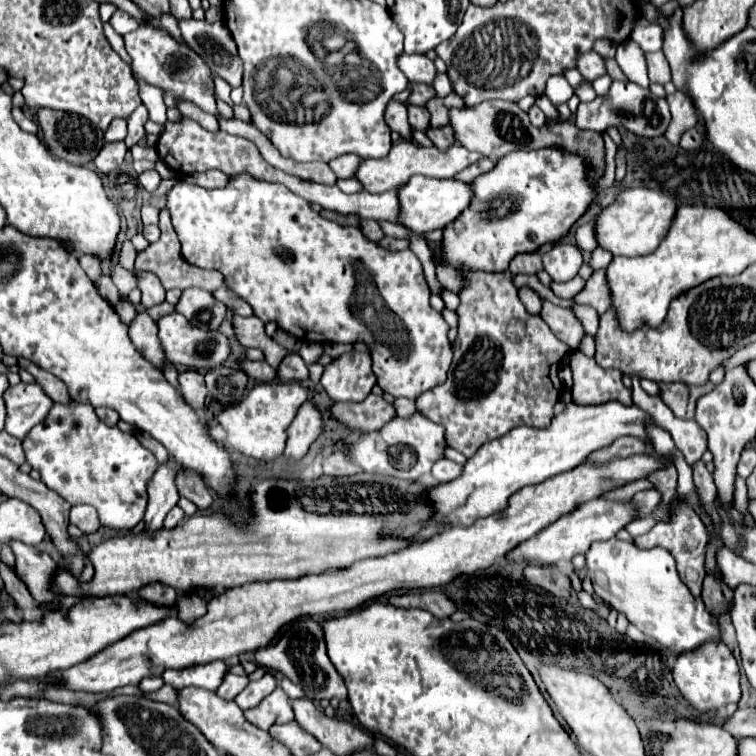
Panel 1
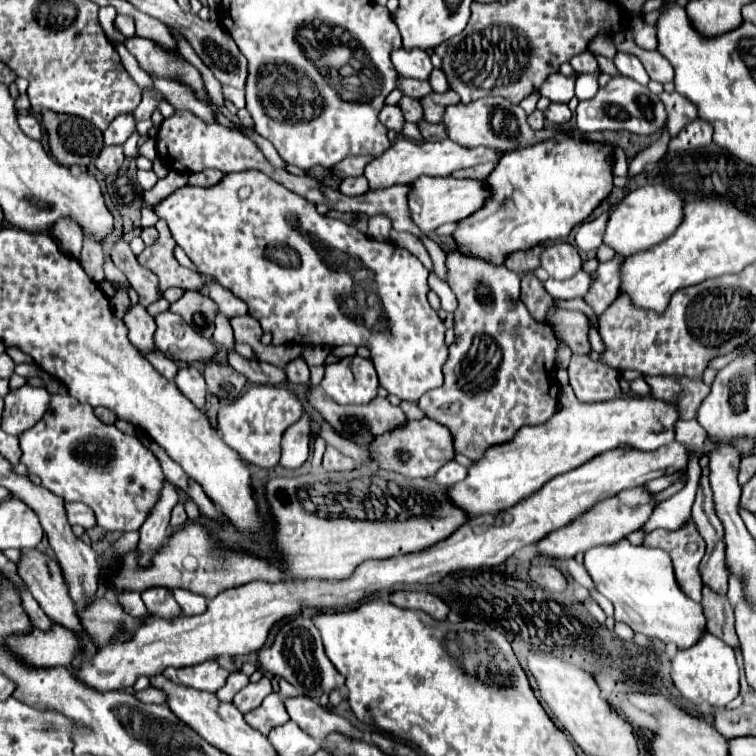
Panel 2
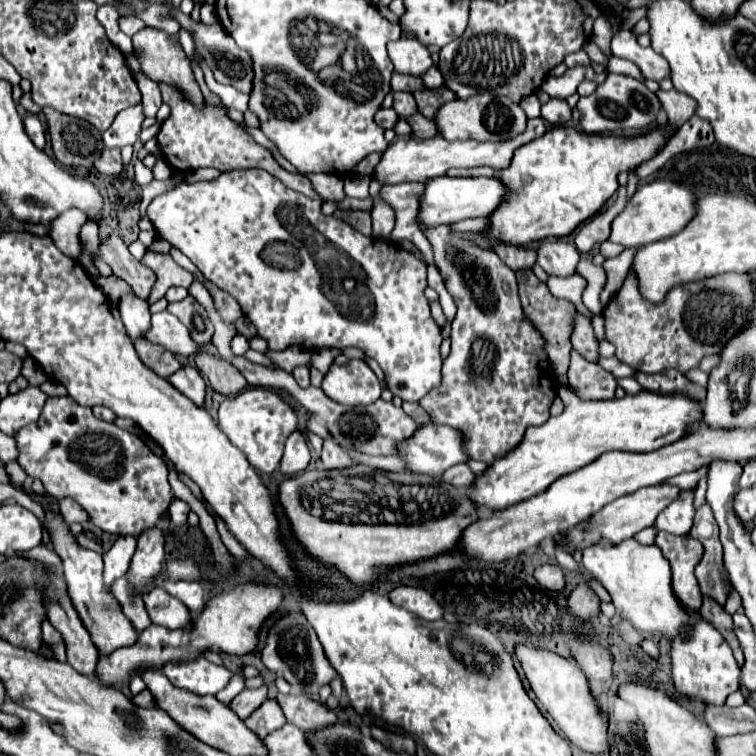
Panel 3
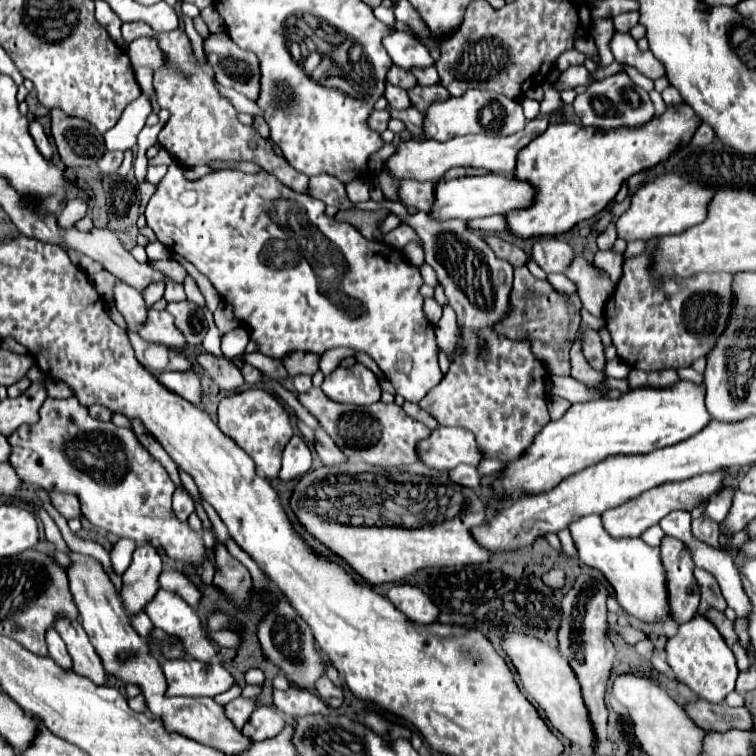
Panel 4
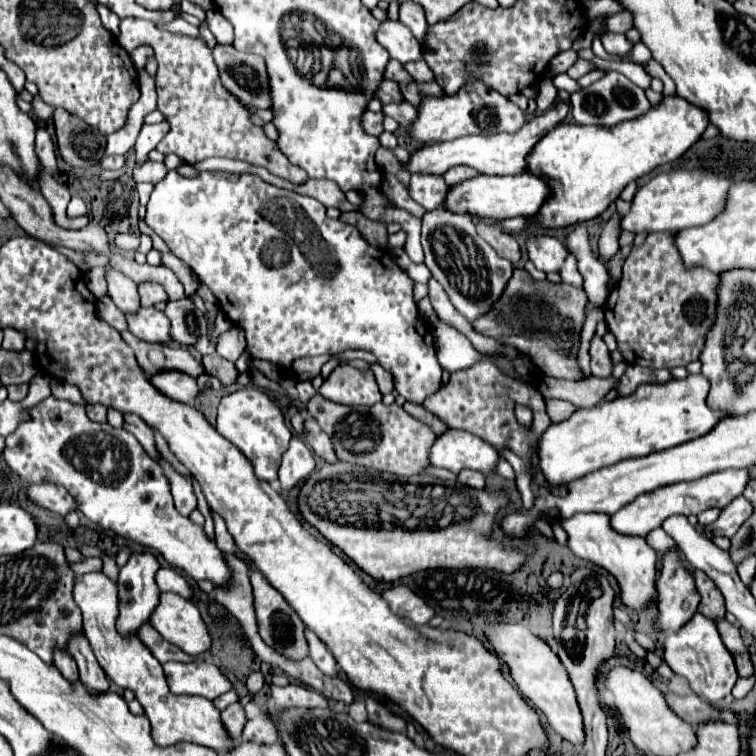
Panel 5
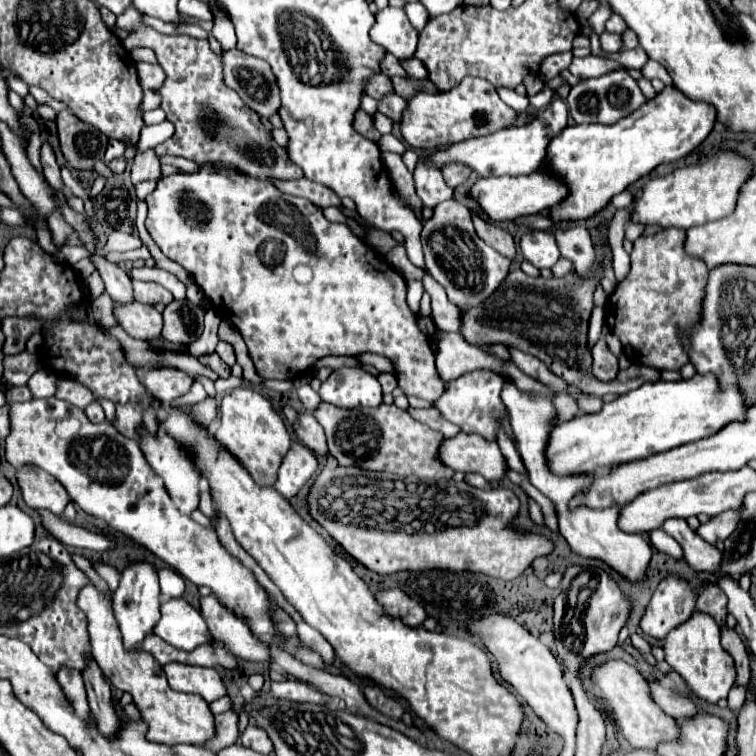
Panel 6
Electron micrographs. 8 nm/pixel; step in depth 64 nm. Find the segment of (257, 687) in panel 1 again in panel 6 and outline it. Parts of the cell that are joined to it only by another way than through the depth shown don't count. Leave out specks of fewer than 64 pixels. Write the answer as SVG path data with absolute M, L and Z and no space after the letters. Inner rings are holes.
M234 710L222 712L216 716L216 738L206 742L204 746L212 752L220 752L222 748L234 744L238 740L238 714Z

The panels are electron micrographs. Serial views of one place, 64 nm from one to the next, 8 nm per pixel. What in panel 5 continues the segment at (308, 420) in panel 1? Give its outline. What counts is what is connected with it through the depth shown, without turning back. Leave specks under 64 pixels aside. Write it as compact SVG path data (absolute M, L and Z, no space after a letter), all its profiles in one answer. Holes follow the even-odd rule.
M294 436L290 440L288 450L282 456L282 466L278 470L278 480L280 480L282 492L288 492L298 482L308 478L310 472L314 470L314 466L316 466L316 462L314 462L314 456L312 456L308 444L300 436Z

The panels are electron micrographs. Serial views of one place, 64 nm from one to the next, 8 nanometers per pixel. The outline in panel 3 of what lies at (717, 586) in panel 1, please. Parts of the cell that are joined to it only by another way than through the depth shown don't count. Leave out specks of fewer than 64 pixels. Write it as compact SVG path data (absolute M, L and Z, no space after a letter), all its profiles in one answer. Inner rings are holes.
M704 596L704 602L700 606L700 616L710 622L722 636L724 640L730 644L732 652L734 652L734 658L738 660L738 664L742 666L744 664L744 656L742 656L742 648L740 648L740 642L732 630L732 616L724 610L724 606L720 606L716 600Z

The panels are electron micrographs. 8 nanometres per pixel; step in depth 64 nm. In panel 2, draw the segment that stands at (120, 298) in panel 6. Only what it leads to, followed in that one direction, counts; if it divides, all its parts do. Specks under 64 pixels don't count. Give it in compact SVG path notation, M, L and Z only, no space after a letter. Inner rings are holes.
M134 304L130 312L124 316L124 322L128 326L128 338L130 342L140 350L140 352L154 352L154 330L156 322L154 318L146 312L142 304Z

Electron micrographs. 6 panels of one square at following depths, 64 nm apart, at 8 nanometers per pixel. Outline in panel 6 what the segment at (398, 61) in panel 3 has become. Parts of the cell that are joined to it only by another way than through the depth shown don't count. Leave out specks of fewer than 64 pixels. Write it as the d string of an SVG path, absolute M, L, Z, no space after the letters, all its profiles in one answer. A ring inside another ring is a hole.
M384 8L376 16L376 24L370 30L370 38L384 46L386 52L394 54L398 60L414 58L418 32L410 26L402 8Z

